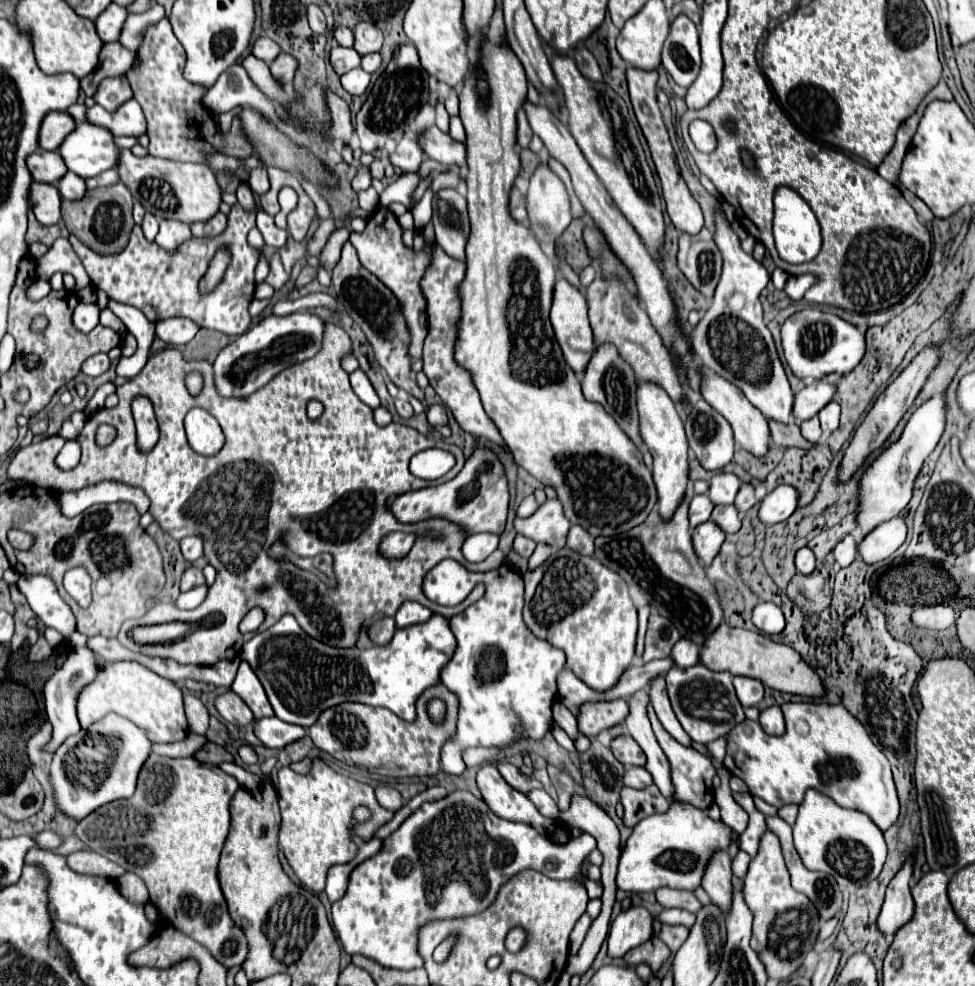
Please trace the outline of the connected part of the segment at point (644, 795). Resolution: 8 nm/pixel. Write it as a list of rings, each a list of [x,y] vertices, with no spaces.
[[[652,784],[644,790],[632,790],[632,788],[622,788],[620,792],[620,802],[624,806],[624,826],[634,828],[642,818],[650,814],[662,814],[670,808],[670,802],[660,796],[660,790]]]

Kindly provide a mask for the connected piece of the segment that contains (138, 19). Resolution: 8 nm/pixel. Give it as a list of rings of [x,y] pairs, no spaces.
[[[154,4],[154,6],[152,6],[148,12],[144,12],[144,14],[130,14],[130,16],[126,18],[124,26],[122,26],[122,32],[120,32],[118,42],[120,42],[124,48],[136,52],[138,46],[140,46],[140,42],[142,42],[142,36],[144,36],[144,32],[146,32],[146,28],[148,28],[150,24],[156,24],[156,22],[162,20],[162,18],[164,18],[164,8],[158,6],[158,4]]]

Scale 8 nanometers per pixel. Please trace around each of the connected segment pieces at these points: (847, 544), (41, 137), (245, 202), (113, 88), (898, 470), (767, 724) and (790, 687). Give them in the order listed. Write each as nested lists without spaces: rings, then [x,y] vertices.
[[[844,536],[834,548],[834,558],[842,568],[850,566],[852,560],[856,558],[856,540],[852,536]]]
[[[48,112],[46,120],[42,120],[42,128],[38,134],[38,146],[42,150],[56,150],[72,130],[74,130],[74,120],[70,114]]]
[[[240,182],[238,190],[236,190],[236,198],[238,198],[238,202],[240,202],[246,210],[252,210],[252,208],[254,208],[254,194],[252,194],[252,190],[250,190],[248,184],[242,184],[242,182]]]
[[[106,78],[94,94],[94,102],[109,112],[114,112],[126,100],[132,98],[132,88],[126,78]]]
[[[936,394],[916,408],[900,440],[894,442],[888,450],[884,450],[882,456],[878,456],[870,464],[870,468],[864,472],[860,480],[860,510],[858,510],[858,520],[856,520],[862,536],[866,536],[880,522],[886,522],[892,516],[898,516],[904,510],[904,506],[910,502],[918,470],[922,468],[926,456],[936,448],[944,432],[944,424],[946,424],[946,396]]]
[[[770,706],[770,708],[762,710],[758,722],[768,734],[774,734],[774,736],[784,734],[784,716],[782,716],[780,706]]]
[[[720,624],[720,628],[704,642],[700,650],[700,662],[708,666],[710,670],[728,670],[734,676],[756,678],[764,686],[770,686],[780,692],[790,692],[790,694],[800,694],[800,696],[824,694],[818,674],[814,674],[814,670],[800,658],[796,650],[792,650],[786,644],[772,642],[770,638],[758,632],[732,628],[728,624]]]

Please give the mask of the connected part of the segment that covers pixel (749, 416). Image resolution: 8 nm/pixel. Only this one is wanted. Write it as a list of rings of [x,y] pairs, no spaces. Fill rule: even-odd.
[[[706,374],[702,378],[702,396],[704,400],[716,410],[720,412],[732,426],[734,430],[734,440],[736,444],[750,452],[756,458],[766,456],[768,448],[770,448],[770,430],[768,430],[768,420],[762,416],[762,412],[758,412],[758,408],[754,408],[746,396],[742,394],[740,388],[734,388],[734,384],[730,384],[728,380],[722,380],[718,374]]]

